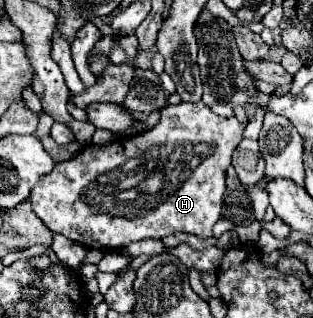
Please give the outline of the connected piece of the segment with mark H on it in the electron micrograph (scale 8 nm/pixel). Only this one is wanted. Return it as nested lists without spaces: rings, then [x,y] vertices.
[[[203,101],[167,105],[159,115],[159,123],[149,131],[109,145],[87,145],[77,157],[57,163],[55,169],[43,175],[37,187],[33,187],[31,203],[35,215],[53,233],[61,233],[99,251],[115,251],[141,239],[163,239],[175,231],[211,237],[211,229],[221,217],[225,171],[231,165],[235,147],[243,139],[243,125],[235,117],[223,119],[215,115]]]

